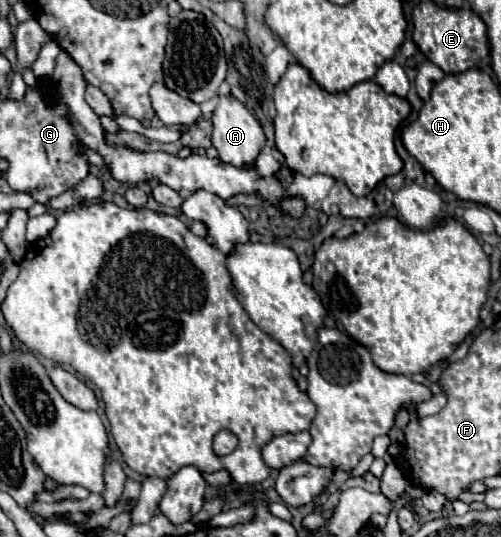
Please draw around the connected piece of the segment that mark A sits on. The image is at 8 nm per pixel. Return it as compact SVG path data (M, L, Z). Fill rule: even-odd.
M229 92L219 94L219 104L213 112L213 146L219 152L219 158L233 166L253 164L259 150L265 146L265 134L255 116Z

